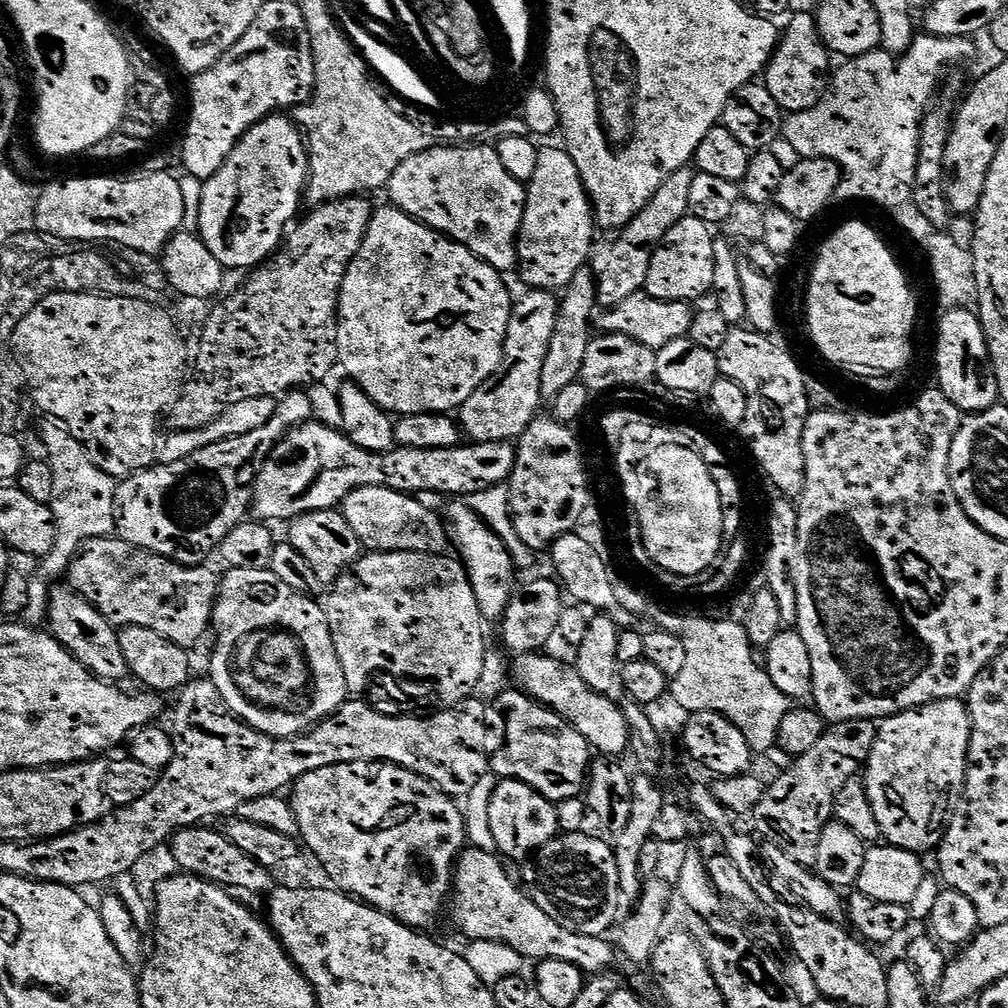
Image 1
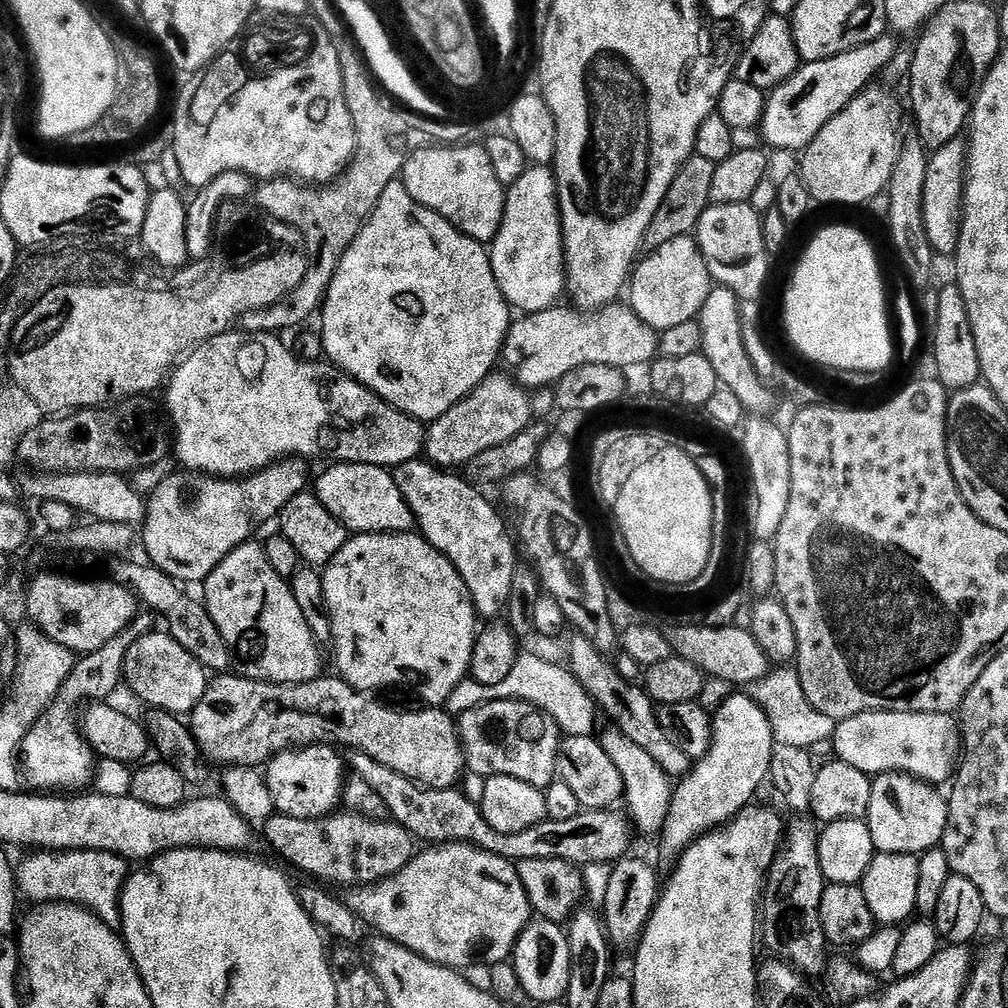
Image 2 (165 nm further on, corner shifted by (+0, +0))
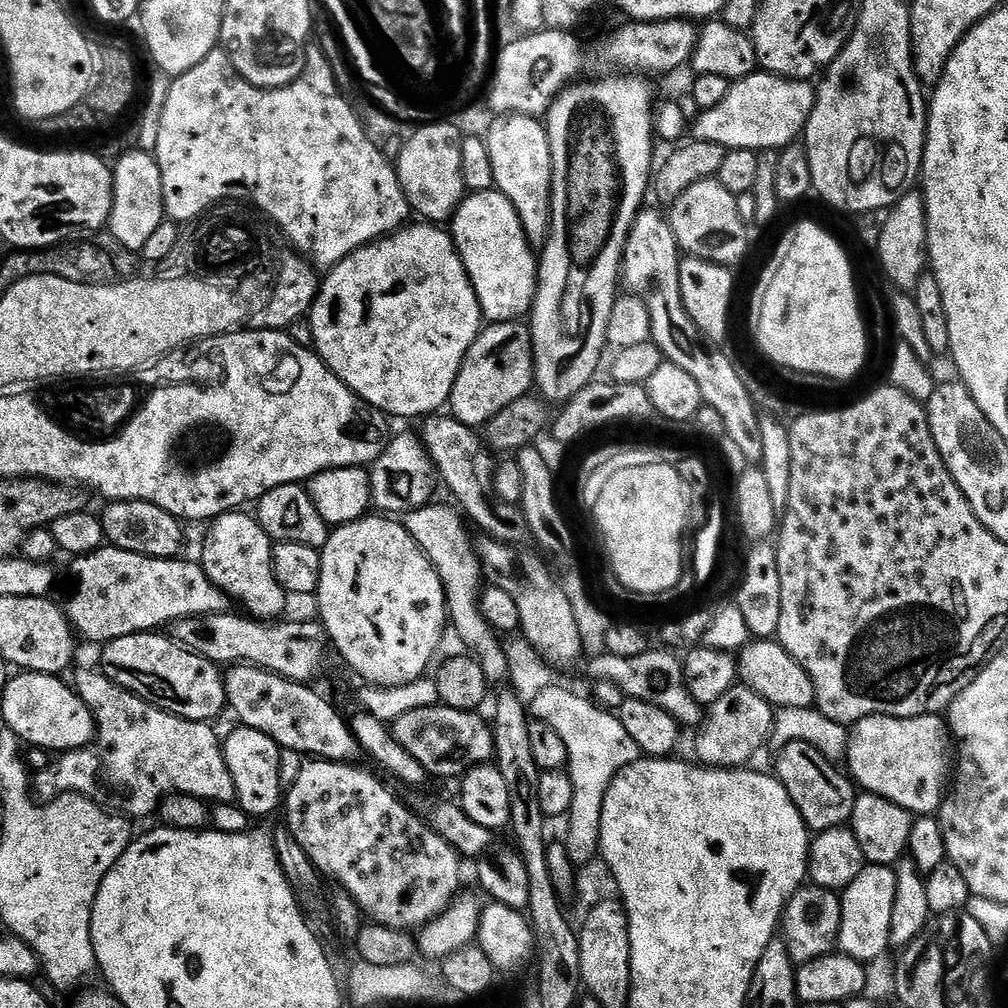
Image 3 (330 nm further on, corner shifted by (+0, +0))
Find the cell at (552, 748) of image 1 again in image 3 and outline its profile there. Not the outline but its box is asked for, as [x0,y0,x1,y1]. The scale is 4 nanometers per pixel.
[390,704,493,777]

